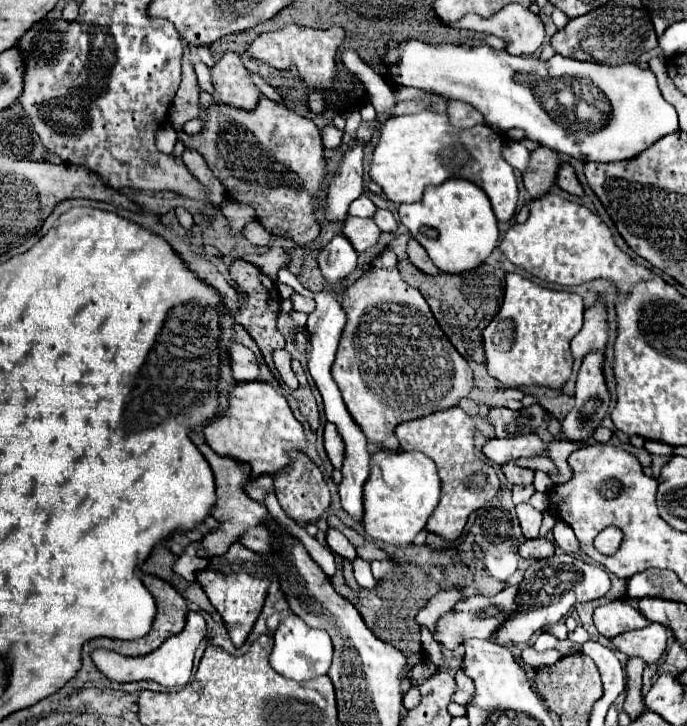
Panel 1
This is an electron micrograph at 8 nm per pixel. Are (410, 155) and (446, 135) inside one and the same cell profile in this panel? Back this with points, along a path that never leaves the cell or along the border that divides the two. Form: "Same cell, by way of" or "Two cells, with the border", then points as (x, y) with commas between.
Same cell, by way of (426, 138)

